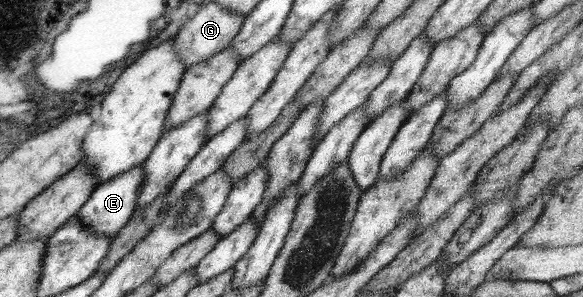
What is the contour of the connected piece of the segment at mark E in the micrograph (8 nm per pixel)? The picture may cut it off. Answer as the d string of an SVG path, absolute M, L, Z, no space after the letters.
M138 165L129 171L124 171L116 175L113 179L101 185L97 185L96 191L93 191L93 195L91 195L91 198L85 203L83 209L76 214L76 218L80 219L82 225L92 229L95 233L114 237L134 214L137 197L139 197L139 193L141 193L143 170L144 167Z

